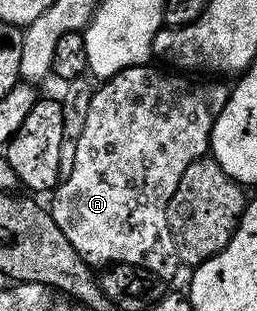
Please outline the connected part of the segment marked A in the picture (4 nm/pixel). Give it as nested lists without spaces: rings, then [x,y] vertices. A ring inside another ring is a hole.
[[[143,64],[116,72],[93,91],[84,128],[76,140],[72,174],[59,181],[52,191],[54,199],[48,202],[52,220],[56,220],[60,232],[68,236],[68,244],[91,267],[105,268],[123,262],[147,267],[159,276],[179,269],[176,244],[168,228],[168,204],[172,192],[176,192],[176,184],[180,184],[180,176],[184,176],[184,168],[198,158],[207,157],[210,133],[224,104],[228,104],[231,91],[222,80],[193,82],[190,78],[193,77]]]

